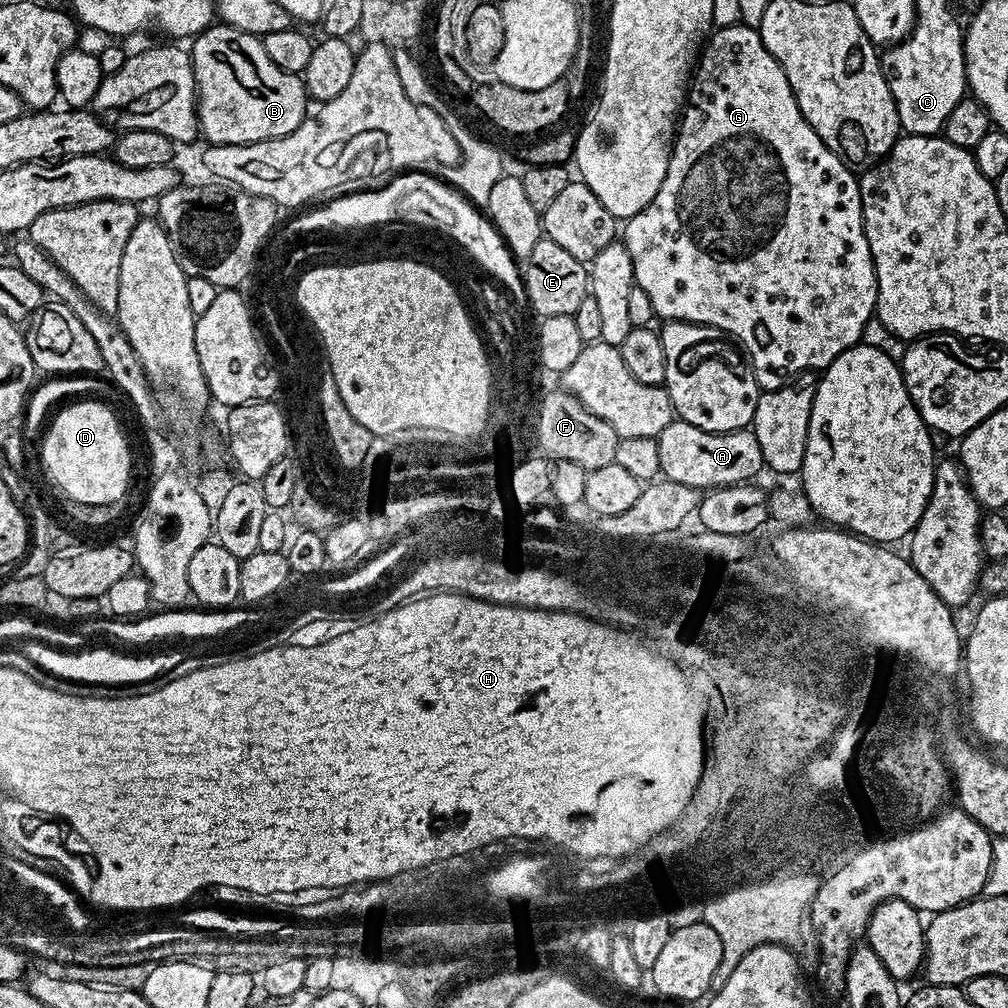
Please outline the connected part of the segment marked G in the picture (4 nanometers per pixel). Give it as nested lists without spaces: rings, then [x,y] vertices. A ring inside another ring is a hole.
[[[744,23],[716,28],[709,35],[692,74],[666,178],[662,178],[658,194],[654,194],[645,208],[623,221],[622,243],[634,266],[635,287],[644,291],[649,306],[661,316],[661,321],[680,320],[684,324],[703,324],[706,328],[717,328],[743,349],[751,367],[761,373],[799,374],[827,368],[830,362],[834,362],[834,358],[838,358],[838,354],[861,343],[866,322],[873,319],[876,311],[876,271],[864,233],[857,173],[834,155],[824,145],[822,138],[818,138],[818,134],[814,134],[810,122],[806,122],[806,118],[802,118],[802,110],[798,110],[798,102],[790,90],[790,82],[786,82],[782,66],[778,66],[770,50],[766,50],[759,31]]]

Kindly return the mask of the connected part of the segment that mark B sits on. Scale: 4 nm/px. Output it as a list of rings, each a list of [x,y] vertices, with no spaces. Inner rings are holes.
[[[223,22],[213,23],[204,29],[199,36],[195,37],[190,44],[190,55],[192,57],[192,69],[194,70],[194,78],[196,79],[196,99],[198,101],[198,115],[200,117],[199,135],[208,139],[209,145],[214,144],[253,144],[254,142],[262,142],[263,140],[273,140],[274,138],[282,138],[288,136],[298,125],[309,115],[310,97],[306,89],[304,89],[303,79],[297,73],[287,72],[278,66],[274,66],[274,62],[270,62],[270,54],[266,54],[264,42],[261,37],[251,36],[237,28],[231,28],[230,25]]]

